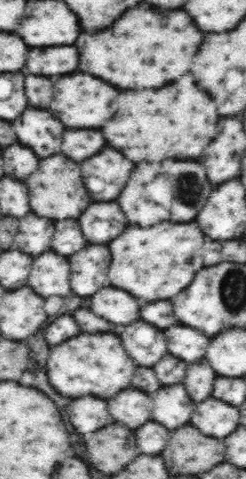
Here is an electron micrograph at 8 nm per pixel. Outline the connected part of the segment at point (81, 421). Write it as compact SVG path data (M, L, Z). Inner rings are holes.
M84 396L68 404L68 420L80 434L100 430L106 424L112 424L112 416L106 410L106 402L94 396Z

